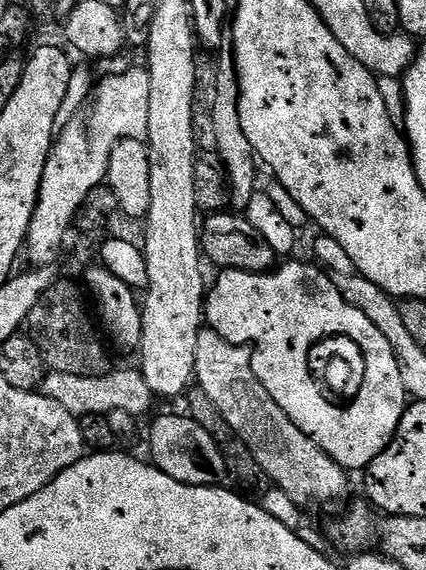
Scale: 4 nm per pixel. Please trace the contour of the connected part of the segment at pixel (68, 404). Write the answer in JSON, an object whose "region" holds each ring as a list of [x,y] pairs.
{"region":[[[111,369],[106,375],[100,377],[76,377],[76,373],[60,373],[47,370],[40,384],[41,394],[47,395],[56,405],[64,405],[68,413],[76,416],[105,415],[108,416],[116,409],[142,417],[150,407],[150,402],[155,401],[156,395],[151,391],[148,381],[144,381],[141,370],[118,371]]]}

